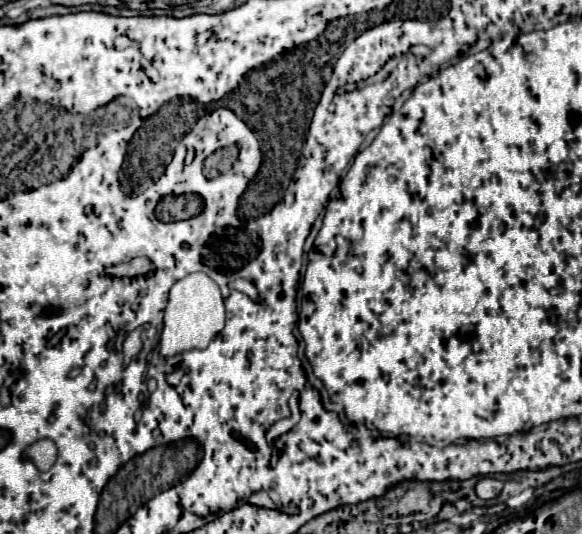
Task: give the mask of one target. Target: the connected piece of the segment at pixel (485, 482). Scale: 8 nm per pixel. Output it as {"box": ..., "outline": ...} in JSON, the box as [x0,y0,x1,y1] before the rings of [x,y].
{"box":[475,477,503,499],"outline":[[[485,477],[485,479],[481,479],[479,483],[477,483],[477,487],[475,487],[475,491],[477,491],[477,497],[479,499],[495,499],[499,493],[501,493],[501,489],[503,489],[503,483],[501,481],[497,481],[497,479],[491,479],[491,477]]]}

